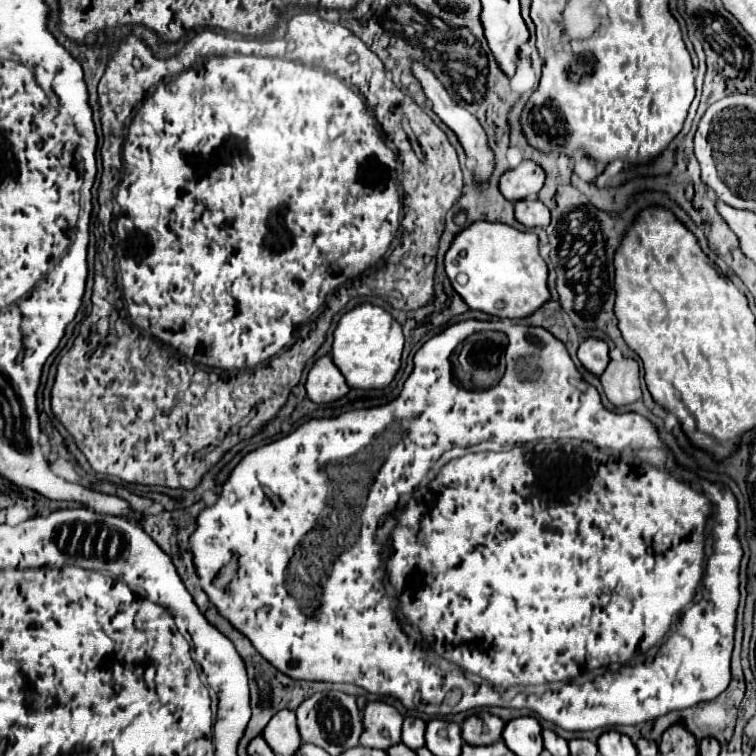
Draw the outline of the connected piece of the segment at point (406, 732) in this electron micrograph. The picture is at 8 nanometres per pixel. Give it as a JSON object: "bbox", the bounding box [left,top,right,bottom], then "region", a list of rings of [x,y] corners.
{"bbox":[401,716,425,750],"region":[[[407,716],[403,720],[403,732],[401,732],[401,742],[409,746],[411,750],[417,750],[425,746],[425,720]]]}

